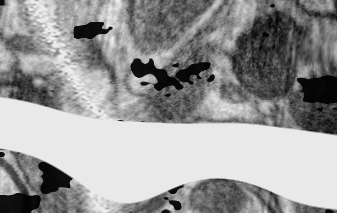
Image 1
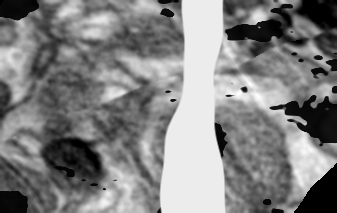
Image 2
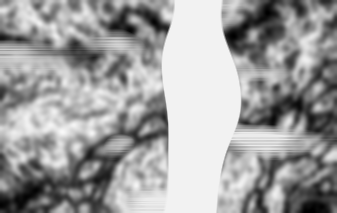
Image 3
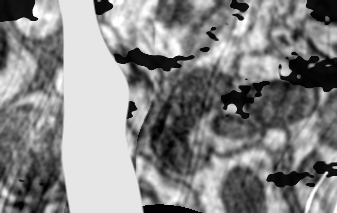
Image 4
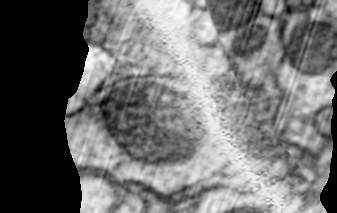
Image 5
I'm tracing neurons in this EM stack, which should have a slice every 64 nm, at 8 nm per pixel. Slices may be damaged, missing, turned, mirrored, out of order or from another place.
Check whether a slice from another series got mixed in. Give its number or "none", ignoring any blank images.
3

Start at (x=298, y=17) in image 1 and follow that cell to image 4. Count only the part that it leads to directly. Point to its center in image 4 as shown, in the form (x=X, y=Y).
(x=260, y=69)

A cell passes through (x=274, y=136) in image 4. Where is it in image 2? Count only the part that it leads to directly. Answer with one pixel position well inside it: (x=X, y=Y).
(x=31, y=146)

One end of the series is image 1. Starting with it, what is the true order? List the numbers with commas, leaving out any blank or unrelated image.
1, 2, 5, 4

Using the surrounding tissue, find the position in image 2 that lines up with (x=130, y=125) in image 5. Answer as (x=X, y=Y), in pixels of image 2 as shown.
(x=270, y=166)

